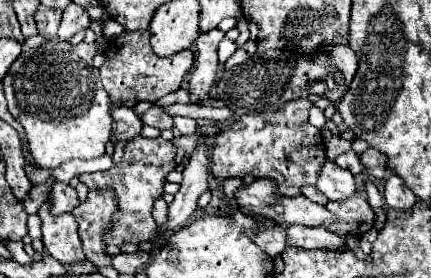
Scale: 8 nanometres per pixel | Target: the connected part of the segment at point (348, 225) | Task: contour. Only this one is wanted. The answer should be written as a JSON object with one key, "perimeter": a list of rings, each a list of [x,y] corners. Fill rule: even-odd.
{"perimeter":[[[366,173],[356,177],[356,185],[358,185],[358,197],[350,197],[350,201],[344,203],[326,203],[326,209],[330,209],[338,219],[332,221],[330,225],[324,225],[330,231],[336,231],[340,235],[354,235],[360,237],[364,231],[372,229],[374,223],[374,211],[366,201],[366,191],[362,187],[362,181],[368,179]]]}

